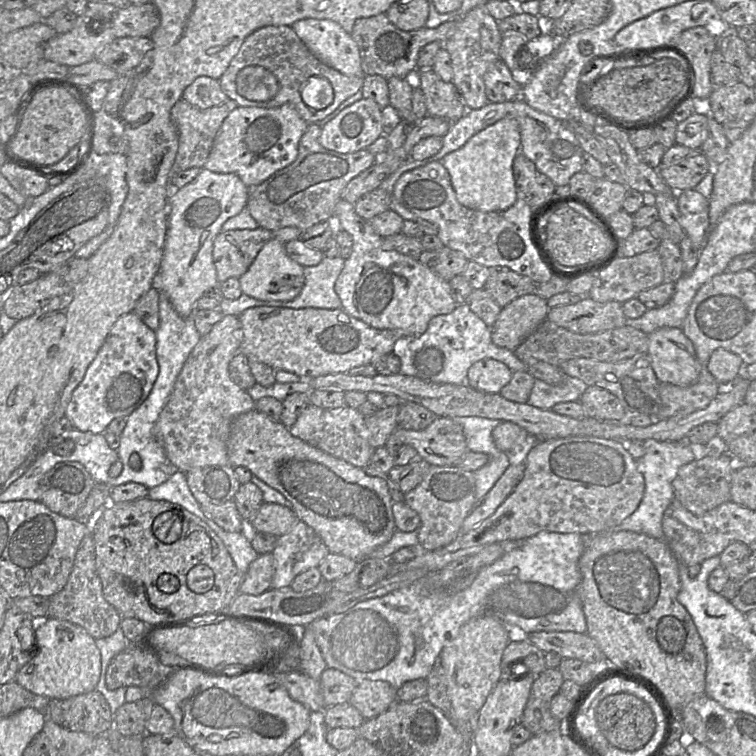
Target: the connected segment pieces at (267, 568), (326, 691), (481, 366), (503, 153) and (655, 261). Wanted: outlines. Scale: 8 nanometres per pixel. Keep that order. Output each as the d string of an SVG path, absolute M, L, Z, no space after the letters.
M272 553L259 555L249 566L240 586L240 593L260 595L271 588L275 571Z
M326 668L319 681L326 707L349 702L357 685L357 680L334 668Z
M494 359L475 362L468 370L467 385L488 394L498 394L512 378L513 371Z
M504 118L473 135L461 148L448 153L439 162L448 171L458 202L480 212L503 211L517 200L512 165L516 155L521 153L518 122Z
M657 250L630 257L615 258L592 274L595 274L595 279L588 297L597 302L615 301L624 303L629 299L636 298L639 292L665 282L662 259Z

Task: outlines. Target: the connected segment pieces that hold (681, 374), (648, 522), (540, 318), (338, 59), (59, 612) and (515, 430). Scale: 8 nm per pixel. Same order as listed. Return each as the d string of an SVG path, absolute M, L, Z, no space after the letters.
M663 327L650 333L647 354L650 357L652 369L660 382L687 386L698 379L701 364L696 358L693 343L680 328Z
M647 439L647 451L637 462L637 469L643 475L645 491L637 509L621 524L606 532L629 531L644 534L655 539L663 539L662 518L667 507L674 500L672 481L679 468L696 459L695 451L686 441L658 441Z
M523 295L503 307L492 326L491 339L501 348L515 351L544 321L549 311L547 300L535 295Z
M307 18L296 21L291 27L307 48L328 66L346 76L366 76L358 45L338 23Z
M91 532L80 543L66 585L61 591L50 596L48 601L48 618L66 620L79 625L94 639L109 637L119 628L122 616L103 596L102 583L95 564L95 545Z
M503 421L492 431L496 447L508 454L511 465L525 462L525 457L537 439L527 433L519 425Z

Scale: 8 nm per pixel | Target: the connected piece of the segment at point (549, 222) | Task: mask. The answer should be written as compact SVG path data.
M575 203L558 205L536 223L542 248L561 265L581 266L607 256L612 242L601 223L585 208Z

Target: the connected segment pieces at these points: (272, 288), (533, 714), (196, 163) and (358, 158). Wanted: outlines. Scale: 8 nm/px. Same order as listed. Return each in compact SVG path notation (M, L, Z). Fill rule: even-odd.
M273 237L263 246L247 272L238 278L243 294L263 301L286 302L301 293L305 283L304 267L288 256L285 244Z
M546 668L534 680L521 723L532 735L560 731L562 721L551 714L550 703L564 681L558 668Z
M183 98L178 100L171 108L171 120L177 128L178 147L177 152L169 172L169 180L174 174L193 167L202 168L213 146L215 136L221 127L224 119L238 107L238 104L228 99L220 105L206 109L198 108Z
M309 123L303 134L296 160L279 170L255 188L250 188L247 208L260 227L275 232L285 227L304 231L334 216L338 201L348 183L376 163L376 157L366 148L353 153L338 153L324 148L319 137L322 127Z

